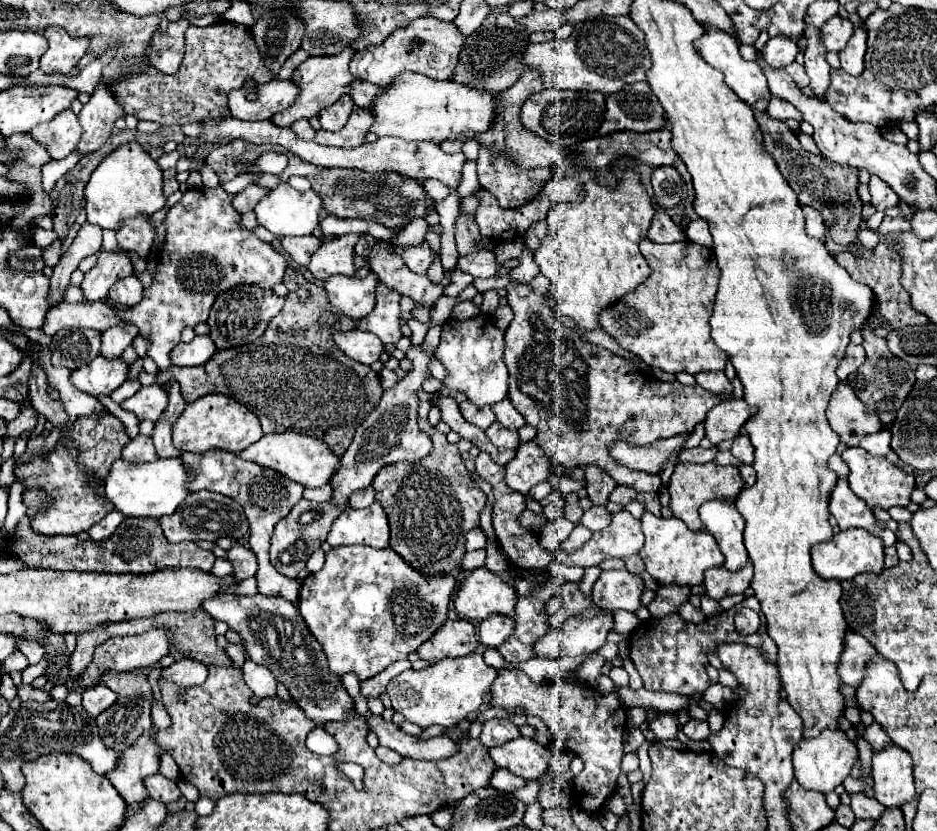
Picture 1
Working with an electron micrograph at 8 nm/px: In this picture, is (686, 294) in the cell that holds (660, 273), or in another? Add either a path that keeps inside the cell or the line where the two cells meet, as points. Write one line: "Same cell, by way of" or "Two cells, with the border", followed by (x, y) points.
Same cell, by way of (673, 283)

